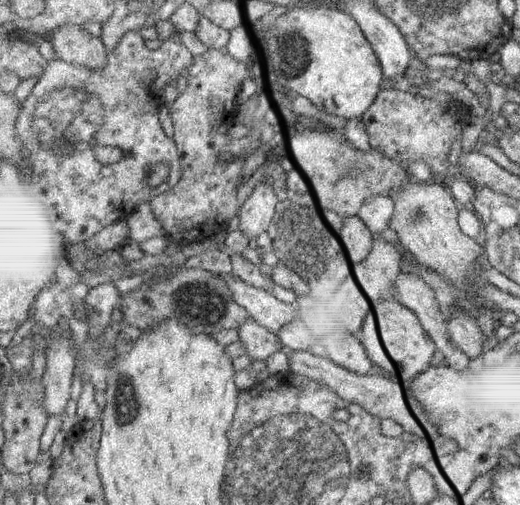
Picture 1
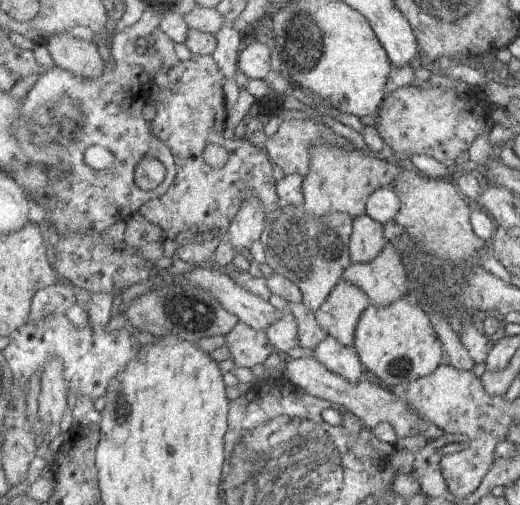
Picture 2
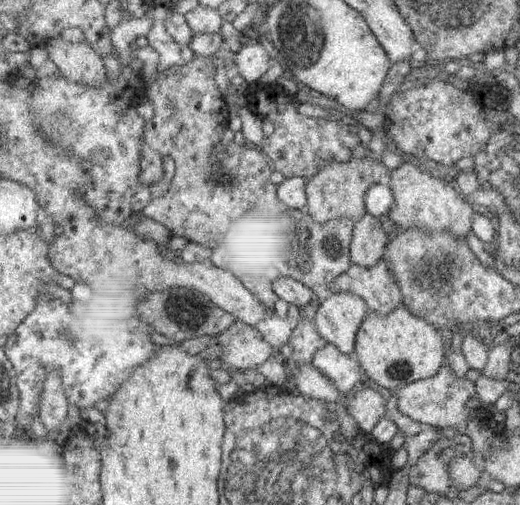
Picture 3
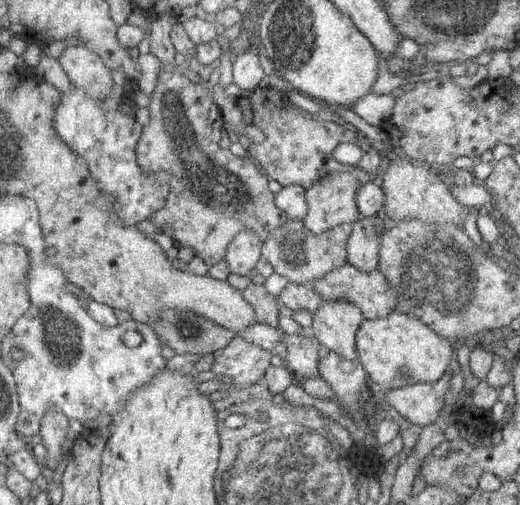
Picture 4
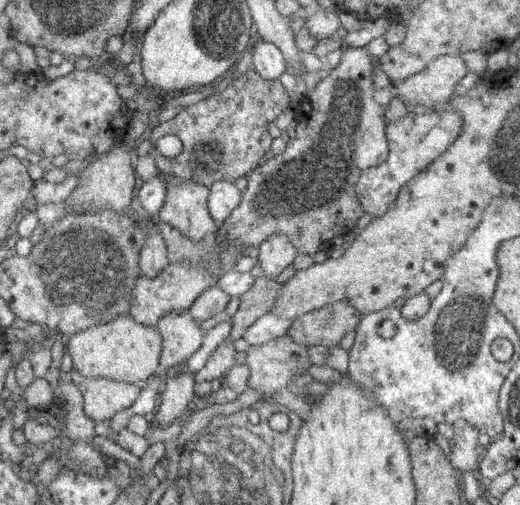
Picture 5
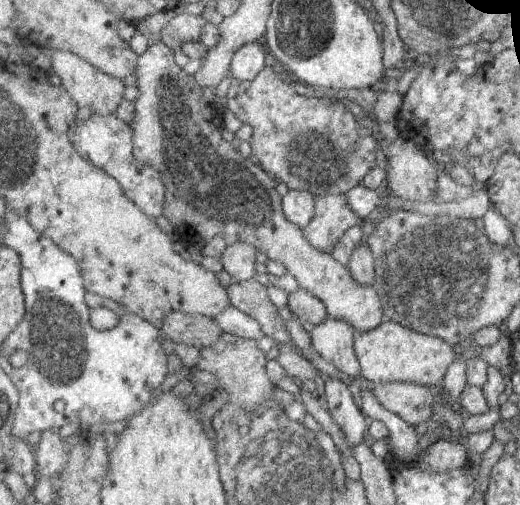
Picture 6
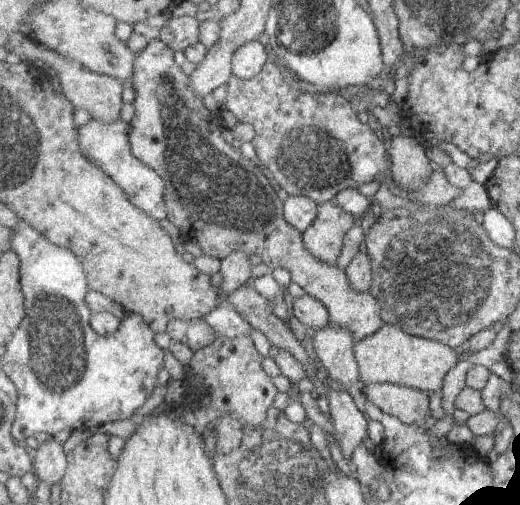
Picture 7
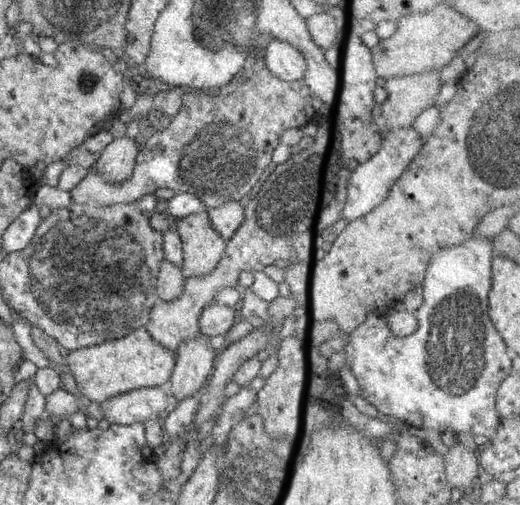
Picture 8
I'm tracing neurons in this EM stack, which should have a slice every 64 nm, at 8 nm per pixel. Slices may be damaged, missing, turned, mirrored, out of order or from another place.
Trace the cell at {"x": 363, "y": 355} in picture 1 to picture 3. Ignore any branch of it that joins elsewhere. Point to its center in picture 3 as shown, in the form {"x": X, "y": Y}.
{"x": 346, "y": 370}

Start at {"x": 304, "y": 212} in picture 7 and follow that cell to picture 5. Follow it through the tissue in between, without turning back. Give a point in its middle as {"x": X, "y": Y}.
{"x": 221, "y": 198}

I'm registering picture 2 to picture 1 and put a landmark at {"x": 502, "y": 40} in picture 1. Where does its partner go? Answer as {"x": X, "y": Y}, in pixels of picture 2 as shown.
{"x": 511, "y": 36}

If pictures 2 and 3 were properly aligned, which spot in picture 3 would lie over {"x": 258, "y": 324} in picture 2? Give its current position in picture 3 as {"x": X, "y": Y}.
{"x": 260, "y": 321}

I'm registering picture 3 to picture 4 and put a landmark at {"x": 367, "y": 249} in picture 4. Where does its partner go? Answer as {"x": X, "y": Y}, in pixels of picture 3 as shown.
{"x": 369, "y": 250}

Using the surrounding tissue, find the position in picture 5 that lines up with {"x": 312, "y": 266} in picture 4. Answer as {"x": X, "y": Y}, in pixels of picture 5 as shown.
{"x": 201, "y": 267}

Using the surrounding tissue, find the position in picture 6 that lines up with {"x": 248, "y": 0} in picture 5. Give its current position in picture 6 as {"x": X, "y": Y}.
{"x": 270, "y": 3}

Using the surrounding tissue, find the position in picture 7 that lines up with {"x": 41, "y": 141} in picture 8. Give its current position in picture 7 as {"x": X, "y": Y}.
{"x": 483, "y": 140}

